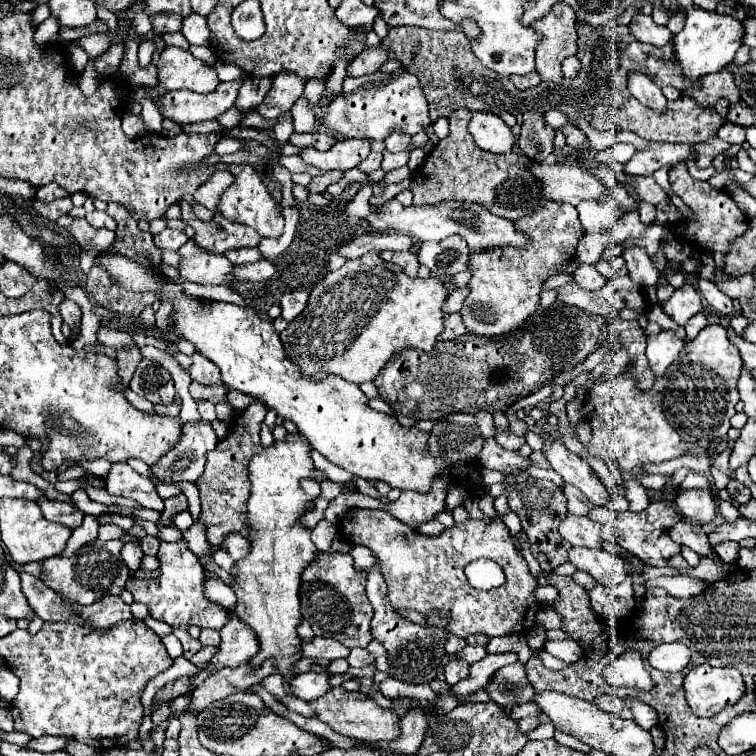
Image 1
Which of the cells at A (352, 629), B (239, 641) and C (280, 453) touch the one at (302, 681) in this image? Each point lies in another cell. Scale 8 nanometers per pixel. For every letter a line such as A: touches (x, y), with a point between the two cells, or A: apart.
A: apart
B: apart
C: touches (290, 686)

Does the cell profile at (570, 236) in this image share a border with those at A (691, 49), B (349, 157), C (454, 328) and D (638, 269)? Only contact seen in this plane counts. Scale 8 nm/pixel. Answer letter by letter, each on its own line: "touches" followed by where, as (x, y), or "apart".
A: apart
B: apart
C: touches (463, 321)
D: apart

